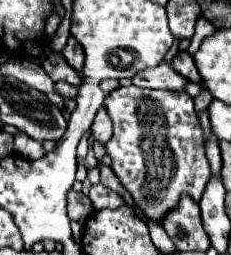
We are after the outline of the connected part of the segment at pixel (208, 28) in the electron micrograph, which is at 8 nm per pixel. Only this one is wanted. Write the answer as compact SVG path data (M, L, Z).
M199 16L197 24L195 24L195 34L193 34L193 38L191 38L191 46L187 48L187 52L189 52L189 54L195 54L195 52L199 50L199 46L201 46L201 42L203 42L203 38L205 38L205 36L211 36L213 32L215 32L213 24L207 22L203 16Z

